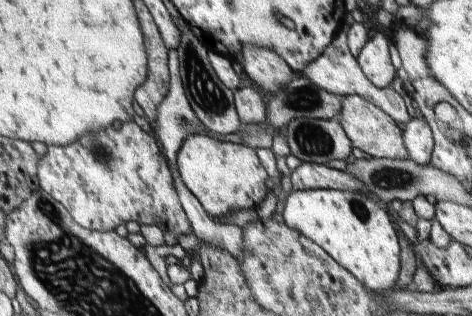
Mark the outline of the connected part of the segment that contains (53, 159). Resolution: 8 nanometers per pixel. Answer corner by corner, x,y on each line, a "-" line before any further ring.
130,121
95,134
87,134
69,146
49,145
47,148
48,153
42,157
41,165
38,166
39,187
60,202
82,227
109,232
115,231
118,225
136,221
140,226
157,225
163,233
174,235
177,244
180,237
191,230
189,216
182,207
166,157
160,153
156,139
136,122

